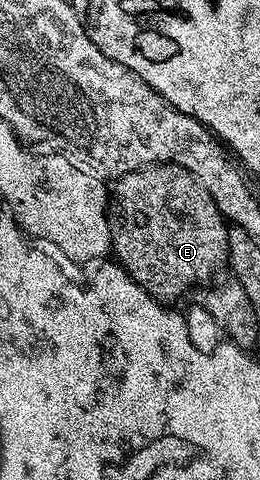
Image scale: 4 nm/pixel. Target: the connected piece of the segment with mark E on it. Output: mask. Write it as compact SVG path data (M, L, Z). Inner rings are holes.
M145 165L117 178L108 197L108 216L110 247L113 256L118 256L117 264L159 299L178 297L185 289L209 282L217 269L227 268L228 222L204 183L184 167Z

